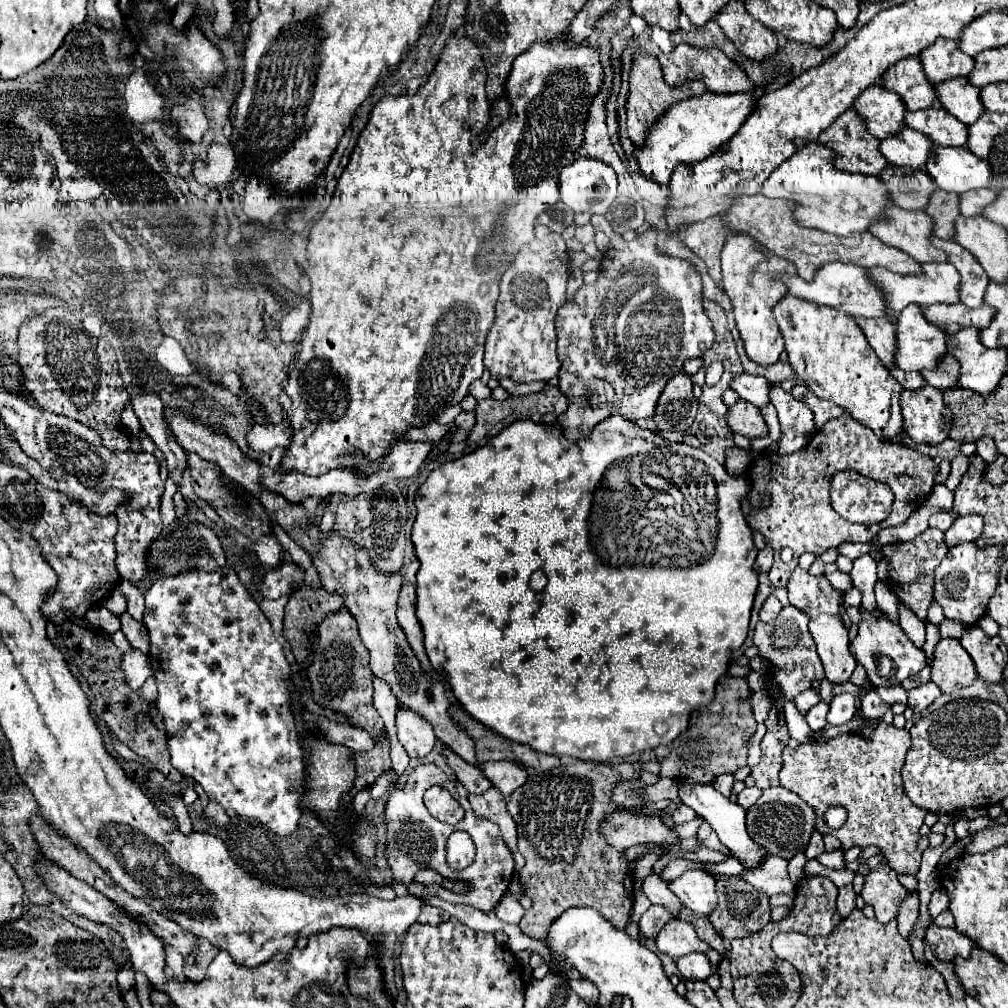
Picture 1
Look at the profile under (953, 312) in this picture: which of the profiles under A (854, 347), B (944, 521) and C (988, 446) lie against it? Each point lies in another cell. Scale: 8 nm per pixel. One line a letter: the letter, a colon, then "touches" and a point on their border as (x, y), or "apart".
A: apart
B: apart
C: apart

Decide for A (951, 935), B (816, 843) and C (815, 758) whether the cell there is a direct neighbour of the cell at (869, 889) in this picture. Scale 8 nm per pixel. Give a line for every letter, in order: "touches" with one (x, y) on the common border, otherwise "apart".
A: apart
B: apart
C: touches (892, 867)

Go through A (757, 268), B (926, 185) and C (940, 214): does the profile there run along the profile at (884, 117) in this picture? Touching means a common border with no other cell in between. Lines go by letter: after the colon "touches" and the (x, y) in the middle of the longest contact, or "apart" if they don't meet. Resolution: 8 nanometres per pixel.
A: apart
B: apart
C: apart

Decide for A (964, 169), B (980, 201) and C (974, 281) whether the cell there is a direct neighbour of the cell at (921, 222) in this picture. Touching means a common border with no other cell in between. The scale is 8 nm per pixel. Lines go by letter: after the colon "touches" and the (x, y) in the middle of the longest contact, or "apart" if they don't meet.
A: apart
B: apart
C: touches (939, 249)

